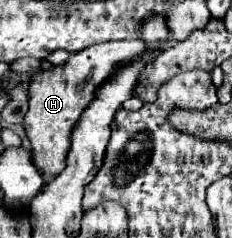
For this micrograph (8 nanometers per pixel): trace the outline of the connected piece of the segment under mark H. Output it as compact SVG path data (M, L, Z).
M118 40L90 46L68 58L66 66L54 66L38 72L30 82L30 108L24 116L24 130L32 146L32 164L46 176L58 176L66 166L66 152L70 148L70 132L84 108L92 102L94 90L120 66L124 60L134 60L144 52L140 40Z

